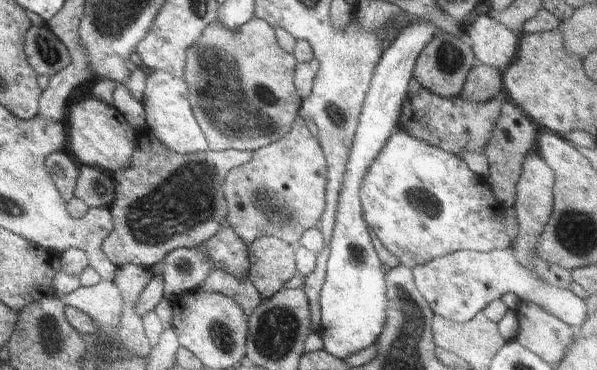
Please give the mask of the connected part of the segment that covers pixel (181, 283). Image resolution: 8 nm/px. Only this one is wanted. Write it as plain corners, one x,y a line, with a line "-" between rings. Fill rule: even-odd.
195,247
171,251
164,263
164,297
170,302
183,292
198,290
207,279
209,271
214,269
213,261

